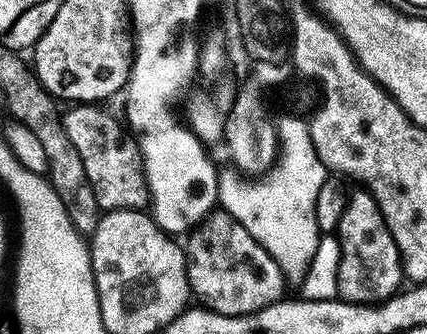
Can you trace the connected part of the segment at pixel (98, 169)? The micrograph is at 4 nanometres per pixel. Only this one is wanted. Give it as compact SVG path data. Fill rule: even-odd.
M73 104L63 114L65 131L83 160L89 187L102 211L145 210L150 205L149 181L138 139L124 129L109 126L109 118L93 104Z

